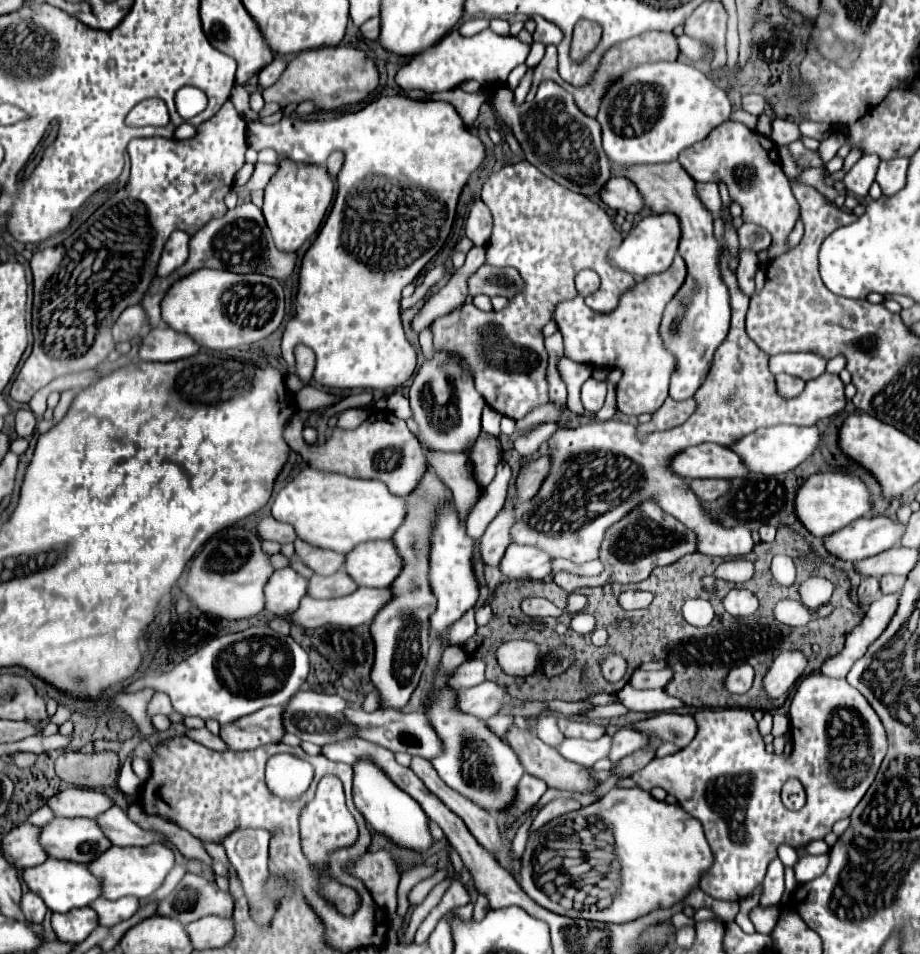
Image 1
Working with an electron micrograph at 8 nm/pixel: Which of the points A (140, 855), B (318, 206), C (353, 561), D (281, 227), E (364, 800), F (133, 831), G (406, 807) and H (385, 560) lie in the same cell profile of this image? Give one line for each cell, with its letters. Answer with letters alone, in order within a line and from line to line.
A
B D
C H
E G
F

